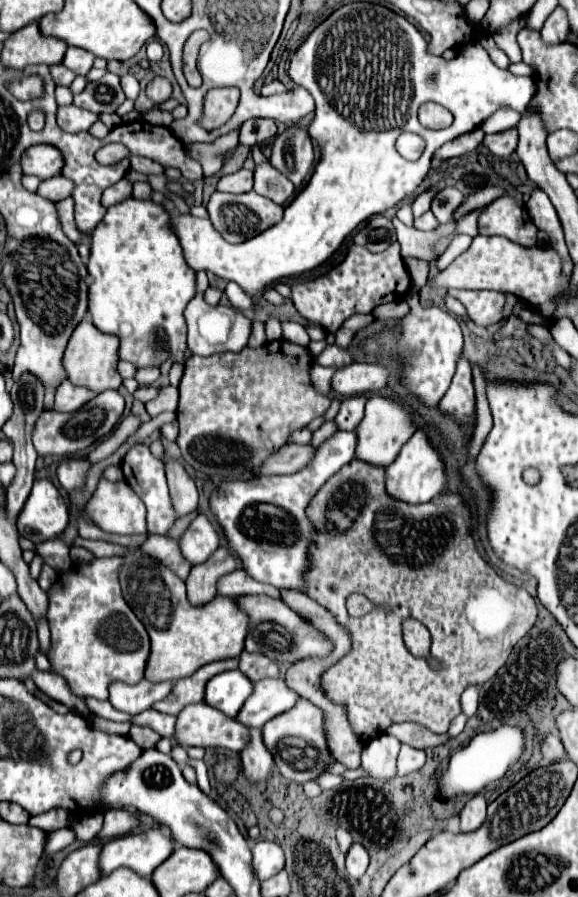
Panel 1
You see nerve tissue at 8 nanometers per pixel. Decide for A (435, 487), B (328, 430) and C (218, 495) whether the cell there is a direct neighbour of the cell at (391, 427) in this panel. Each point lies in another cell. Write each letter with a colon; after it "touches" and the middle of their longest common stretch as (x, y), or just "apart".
A: touches (401, 449)
B: apart
C: touches (355, 443)

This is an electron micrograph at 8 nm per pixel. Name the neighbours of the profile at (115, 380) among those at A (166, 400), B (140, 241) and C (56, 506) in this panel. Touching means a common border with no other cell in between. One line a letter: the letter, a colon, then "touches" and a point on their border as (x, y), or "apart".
A: apart
B: touches (106, 333)
C: apart

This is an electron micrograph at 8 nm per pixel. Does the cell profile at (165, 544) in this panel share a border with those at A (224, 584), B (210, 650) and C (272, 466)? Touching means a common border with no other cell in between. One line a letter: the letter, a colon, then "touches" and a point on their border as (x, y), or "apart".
A: apart
B: touches (161, 562)
C: apart

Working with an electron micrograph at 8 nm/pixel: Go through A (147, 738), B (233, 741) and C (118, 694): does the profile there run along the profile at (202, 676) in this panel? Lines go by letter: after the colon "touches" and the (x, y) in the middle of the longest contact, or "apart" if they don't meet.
A: apart
B: touches (189, 704)
C: touches (163, 698)

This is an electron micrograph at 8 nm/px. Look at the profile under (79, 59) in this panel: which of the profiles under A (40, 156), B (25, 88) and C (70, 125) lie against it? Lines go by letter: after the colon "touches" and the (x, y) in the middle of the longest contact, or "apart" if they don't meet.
A: apart
B: apart
C: apart

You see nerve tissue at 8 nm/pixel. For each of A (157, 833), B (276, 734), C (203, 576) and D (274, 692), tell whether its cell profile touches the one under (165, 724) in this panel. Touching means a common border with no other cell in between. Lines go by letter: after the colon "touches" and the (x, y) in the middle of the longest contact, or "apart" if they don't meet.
A: apart
B: apart
C: apart
D: apart

